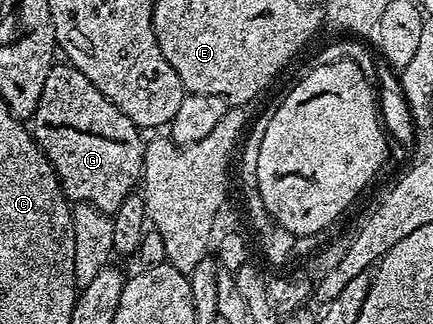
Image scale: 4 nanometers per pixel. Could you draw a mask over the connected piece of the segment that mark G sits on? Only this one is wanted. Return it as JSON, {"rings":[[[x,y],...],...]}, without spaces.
{"rings":[[[56,64],[51,67],[49,77],[45,79],[45,88],[41,92],[41,100],[37,100],[35,113],[29,119],[29,129],[35,142],[41,148],[41,152],[54,168],[59,187],[63,189],[63,195],[72,203],[87,202],[88,205],[97,207],[105,214],[114,215],[115,209],[125,200],[125,196],[129,196],[140,185],[143,176],[143,151],[145,149],[145,138],[139,135],[142,134],[140,127],[135,126],[133,120],[129,120],[129,116],[125,116],[125,112],[121,112],[121,108],[114,106],[104,94],[97,92],[97,88],[89,80],[89,76],[85,76],[77,67],[70,64]]]}

